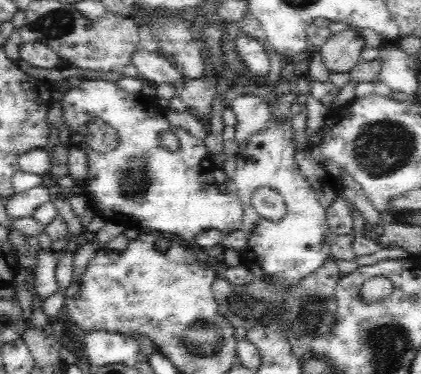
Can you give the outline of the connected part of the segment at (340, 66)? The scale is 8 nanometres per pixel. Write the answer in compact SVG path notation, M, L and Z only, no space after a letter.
M355 31L333 33L320 47L321 61L331 73L350 73L360 62L360 53L365 43Z

